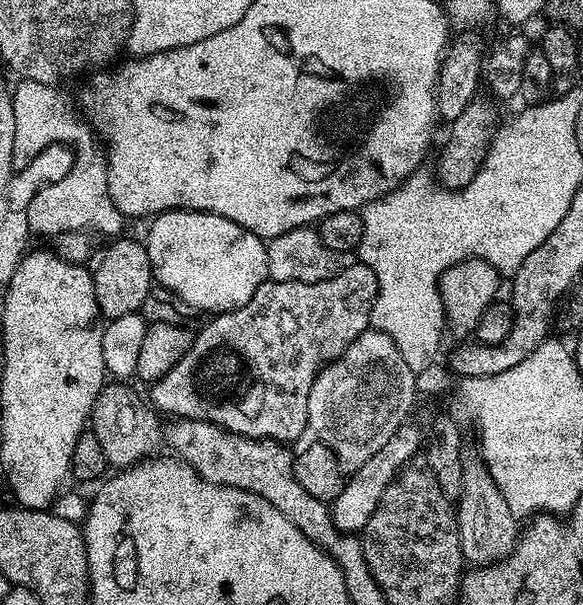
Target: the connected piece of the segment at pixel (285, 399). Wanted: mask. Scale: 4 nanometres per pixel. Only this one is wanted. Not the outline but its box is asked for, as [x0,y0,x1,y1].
[150,261,378,445]

